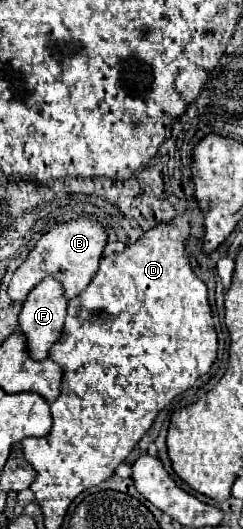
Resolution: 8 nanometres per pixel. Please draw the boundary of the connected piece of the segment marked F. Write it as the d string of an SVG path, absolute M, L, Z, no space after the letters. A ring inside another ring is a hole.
M44 278L26 298L20 318L18 318L18 328L20 332L28 338L28 348L30 356L34 360L44 360L52 348L52 344L60 338L62 328L64 328L64 318L66 318L66 306L68 300L64 296L64 288L56 278Z

